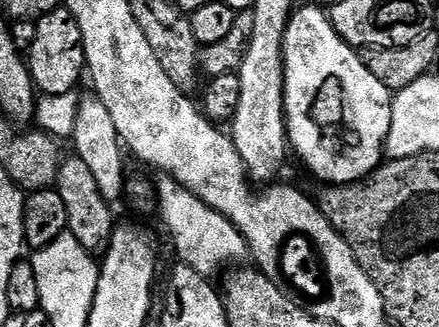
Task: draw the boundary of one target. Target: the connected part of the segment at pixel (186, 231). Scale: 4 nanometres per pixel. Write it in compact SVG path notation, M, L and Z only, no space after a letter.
M160 177L155 184L155 191L158 196L157 210L161 212L163 222L173 236L173 242L180 261L193 268L197 273L204 276L211 276L223 263L231 260L237 262L248 257L248 244L245 236L234 224L219 214L213 207L187 190L173 177Z

